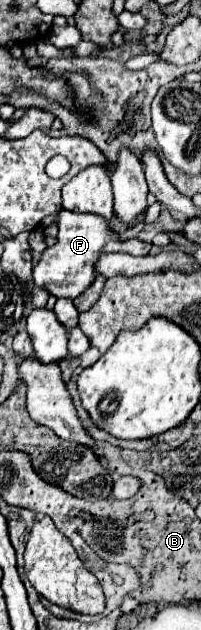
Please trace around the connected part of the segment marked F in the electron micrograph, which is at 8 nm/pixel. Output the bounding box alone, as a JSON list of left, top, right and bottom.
[34,210,152,298]

